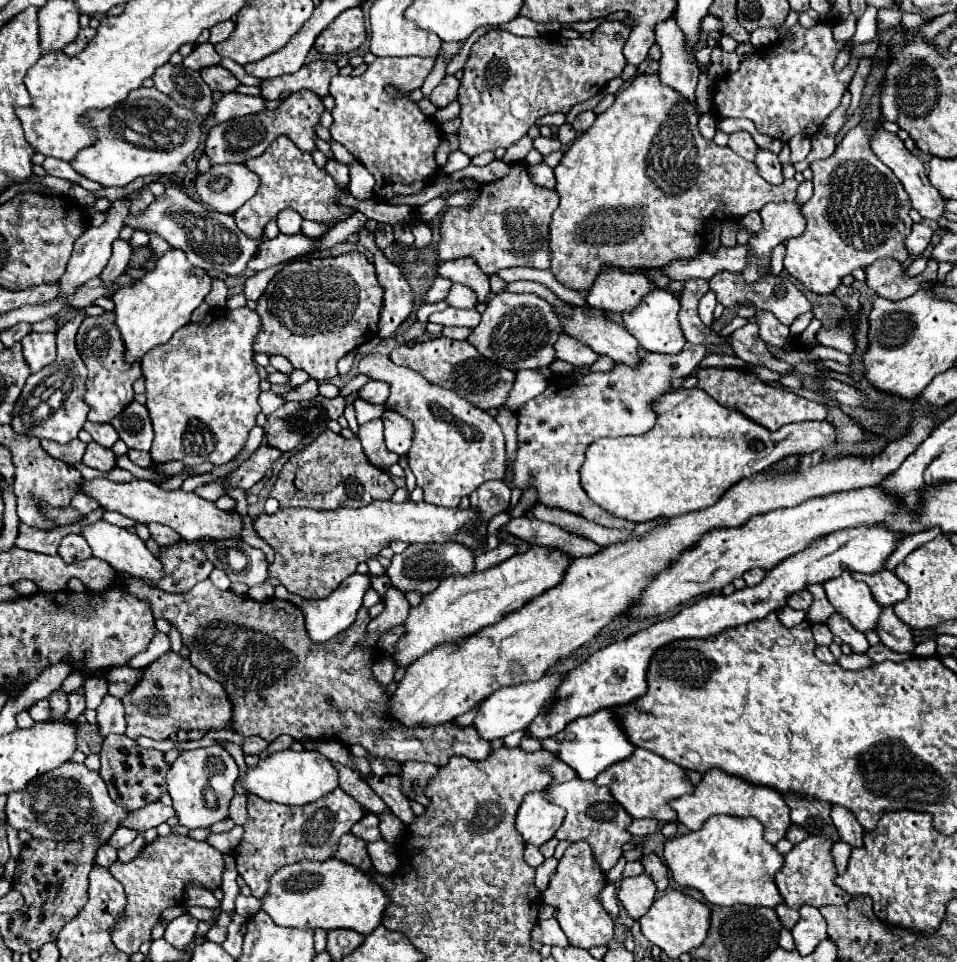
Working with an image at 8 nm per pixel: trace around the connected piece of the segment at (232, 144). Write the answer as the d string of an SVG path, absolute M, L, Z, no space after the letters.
M296 92L276 110L264 110L260 114L248 114L242 118L234 118L214 126L206 138L206 154L210 156L212 164L226 164L226 162L246 162L248 158L260 156L268 144L276 136L288 136L298 148L304 152L312 152L314 144L314 126L320 122L320 114L324 112L322 98L314 92Z

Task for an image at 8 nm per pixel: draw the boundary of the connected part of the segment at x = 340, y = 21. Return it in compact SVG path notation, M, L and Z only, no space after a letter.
M350 8L340 14L314 42L322 54L348 54L360 48L366 40L364 14L360 8Z

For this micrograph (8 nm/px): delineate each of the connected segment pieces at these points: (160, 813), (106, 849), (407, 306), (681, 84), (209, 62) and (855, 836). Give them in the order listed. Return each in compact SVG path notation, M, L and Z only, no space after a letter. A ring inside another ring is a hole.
M154 802L144 808L134 810L132 816L128 816L128 820L124 820L124 826L132 828L136 832L144 832L148 828L156 828L158 824L166 822L172 816L174 816L174 810L170 806L164 806L162 802Z
M102 844L98 848L98 854L96 854L96 866L102 866L102 868L110 868L110 864L116 860L116 848L108 846L108 844Z
M362 228L358 232L358 236L360 236L360 244L374 254L377 278L379 283L384 286L384 306L382 306L382 314L380 314L378 336L388 338L412 314L414 294L399 268L395 264L390 264L384 258L383 252L376 248L374 234L370 234L370 230Z
M674 14L668 20L656 24L656 44L662 50L660 60L662 84L674 88L694 104L694 90L700 70L698 64L694 64L692 56L688 56L688 50L684 48L684 32L680 32Z
M206 42L196 46L194 52L184 58L182 64L186 64L186 68L192 68L192 70L202 70L202 66L214 66L218 62L220 62L220 56L214 52L214 46Z
M832 806L832 822L834 822L842 842L850 844L852 848L864 846L864 842L862 842L864 828L860 826L860 822L854 818L852 812L848 812L846 808L840 808L840 806Z

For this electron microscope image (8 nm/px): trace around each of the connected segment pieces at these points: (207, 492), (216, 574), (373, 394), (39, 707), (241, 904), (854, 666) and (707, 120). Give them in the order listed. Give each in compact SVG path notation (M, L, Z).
M214 480L214 482L210 482L210 484L204 484L204 486L196 488L194 492L196 492L200 498L206 498L206 500L210 500L210 502L214 502L214 500L220 498L220 496L224 496L224 488L222 488L220 480Z
M218 568L212 570L210 580L212 580L212 584L214 584L216 588L220 588L220 590L228 590L228 588L230 588L230 580L228 580L228 576L226 576L222 570L218 570Z
M368 382L358 390L358 398L370 404L384 404L388 398L388 384L386 382Z
M42 700L42 702L36 702L34 706L28 708L30 716L36 720L36 722L46 722L46 720L52 720L50 718L50 704L48 700Z
M238 894L234 904L236 904L236 910L234 910L236 914L240 914L240 916L246 916L248 914L248 916L252 916L252 914L256 914L260 910L260 904L262 902L260 902L260 898L254 898L254 896L248 896L246 898L246 896Z
M850 654L850 656L840 656L838 664L846 670L860 670L860 668L872 666L874 662L866 654Z
M710 113L703 114L699 118L698 122L699 130L706 138L706 140L712 140L716 133L715 118Z

